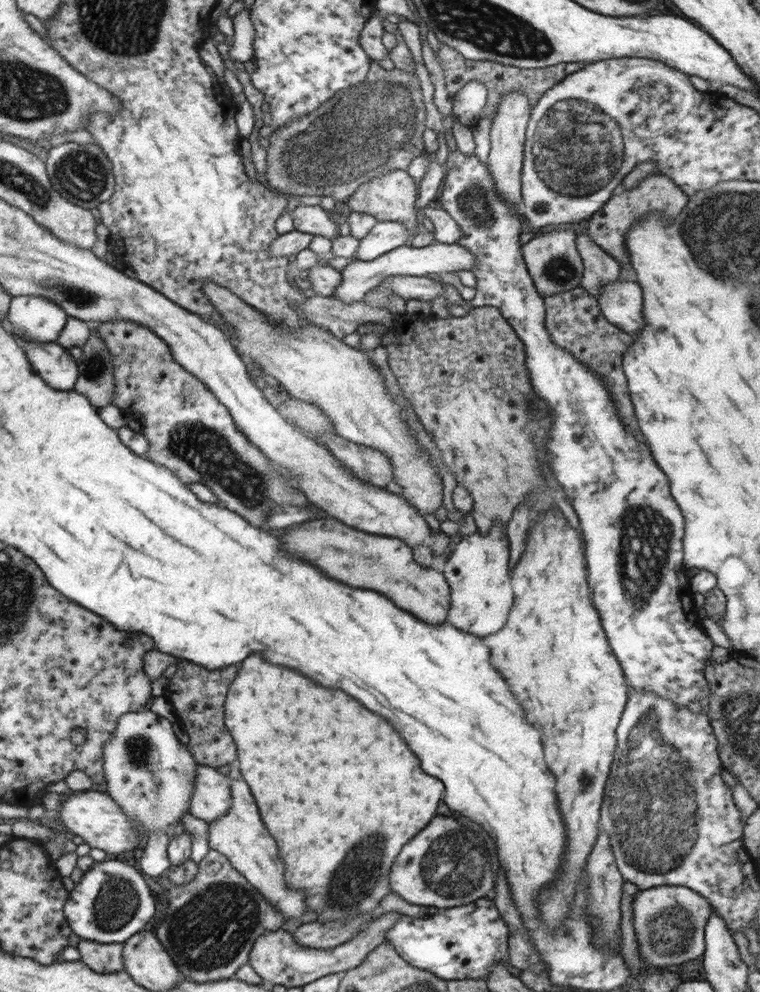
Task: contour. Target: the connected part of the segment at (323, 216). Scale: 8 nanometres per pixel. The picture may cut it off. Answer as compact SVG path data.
M298 205L292 212L294 230L308 235L320 235L331 241L340 237L337 213L326 212L322 207Z

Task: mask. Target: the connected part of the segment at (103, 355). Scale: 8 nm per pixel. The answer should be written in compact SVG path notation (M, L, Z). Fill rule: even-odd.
M96 321L89 322L91 335L83 344L80 374L73 390L89 397L90 404L99 409L113 404L115 391L114 362L109 348L97 334Z

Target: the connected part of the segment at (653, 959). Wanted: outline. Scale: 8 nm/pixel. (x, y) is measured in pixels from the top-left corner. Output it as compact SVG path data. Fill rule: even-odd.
M684 886L639 890L632 901L635 935L641 958L654 967L679 965L705 953L705 924L712 912L707 898Z

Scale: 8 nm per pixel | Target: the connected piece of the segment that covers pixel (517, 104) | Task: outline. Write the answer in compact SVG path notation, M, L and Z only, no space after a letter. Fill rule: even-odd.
M508 91L502 95L495 115L491 118L490 152L488 168L500 196L515 207L522 208L522 165L524 156L525 132L531 113L527 94L522 91Z

